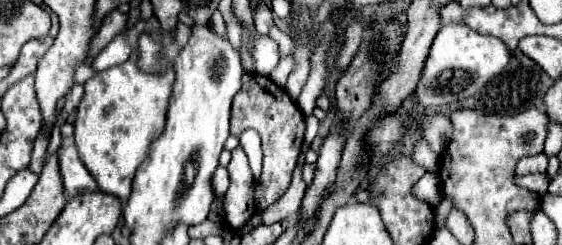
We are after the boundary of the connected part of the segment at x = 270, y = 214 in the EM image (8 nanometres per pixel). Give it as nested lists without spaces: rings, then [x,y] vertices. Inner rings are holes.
[[[297,166],[293,172],[293,182],[287,188],[287,192],[275,204],[271,204],[267,210],[261,212],[261,224],[269,226],[269,224],[275,224],[281,220],[293,220],[301,208],[305,188],[307,188],[307,184],[301,178],[301,166]]]

